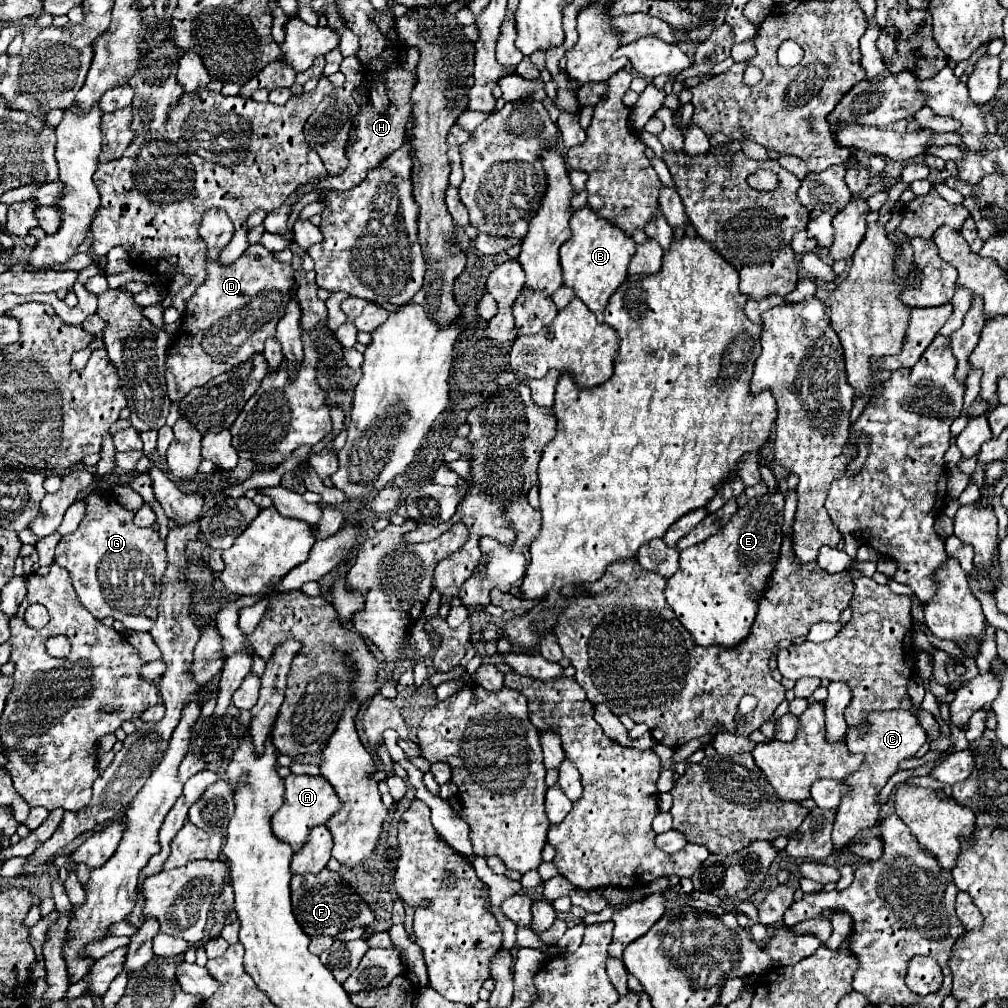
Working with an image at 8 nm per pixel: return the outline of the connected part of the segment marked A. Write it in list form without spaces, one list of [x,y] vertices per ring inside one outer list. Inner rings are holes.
[[[290,774],[288,778],[284,778],[284,786],[286,786],[284,806],[272,816],[272,832],[278,840],[288,842],[294,852],[300,852],[304,848],[304,844],[308,842],[312,828],[326,826],[330,822],[330,818],[334,816],[334,812],[340,810],[340,800],[338,800],[334,788],[328,784],[328,780],[324,780],[322,776]]]

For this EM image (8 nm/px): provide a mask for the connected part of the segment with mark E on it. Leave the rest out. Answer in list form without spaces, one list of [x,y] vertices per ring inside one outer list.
[[[778,492],[760,496],[756,500],[748,500],[746,506],[740,508],[724,528],[720,528],[718,534],[680,552],[680,570],[666,584],[666,600],[696,644],[736,648],[748,638],[750,628],[756,620],[758,602],[760,598],[766,596],[770,576],[776,568],[776,562],[780,560],[782,522],[784,522],[782,510],[784,510],[784,498]]]

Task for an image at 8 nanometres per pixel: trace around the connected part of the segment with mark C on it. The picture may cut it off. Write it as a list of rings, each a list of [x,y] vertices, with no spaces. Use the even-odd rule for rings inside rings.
[[[892,710],[892,712],[874,712],[870,718],[866,718],[864,728],[848,730],[846,746],[850,754],[862,754],[864,762],[862,766],[848,778],[848,786],[852,788],[852,794],[846,796],[840,802],[840,808],[836,810],[834,830],[832,830],[832,842],[834,850],[840,852],[844,846],[862,830],[870,830],[880,822],[880,804],[878,796],[888,778],[898,772],[900,764],[912,756],[926,744],[926,732],[916,722],[916,716],[912,712],[904,710]]]

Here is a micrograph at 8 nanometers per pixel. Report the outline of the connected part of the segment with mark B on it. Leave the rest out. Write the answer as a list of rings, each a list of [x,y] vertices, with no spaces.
[[[588,206],[580,208],[570,218],[572,238],[560,248],[562,284],[572,288],[574,294],[604,322],[604,308],[610,296],[620,288],[628,276],[628,264],[636,252],[636,242],[618,228],[612,228],[608,220],[600,220]]]

